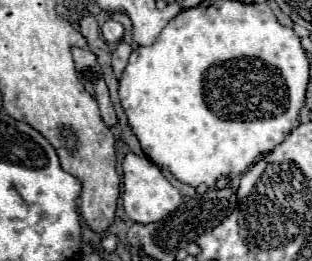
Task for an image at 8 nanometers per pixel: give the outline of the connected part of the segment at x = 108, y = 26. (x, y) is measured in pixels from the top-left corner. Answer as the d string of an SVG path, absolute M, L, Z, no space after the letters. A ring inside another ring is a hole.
M107 20L103 26L101 26L101 36L105 42L113 44L113 42L121 42L123 38L123 26L115 20Z

